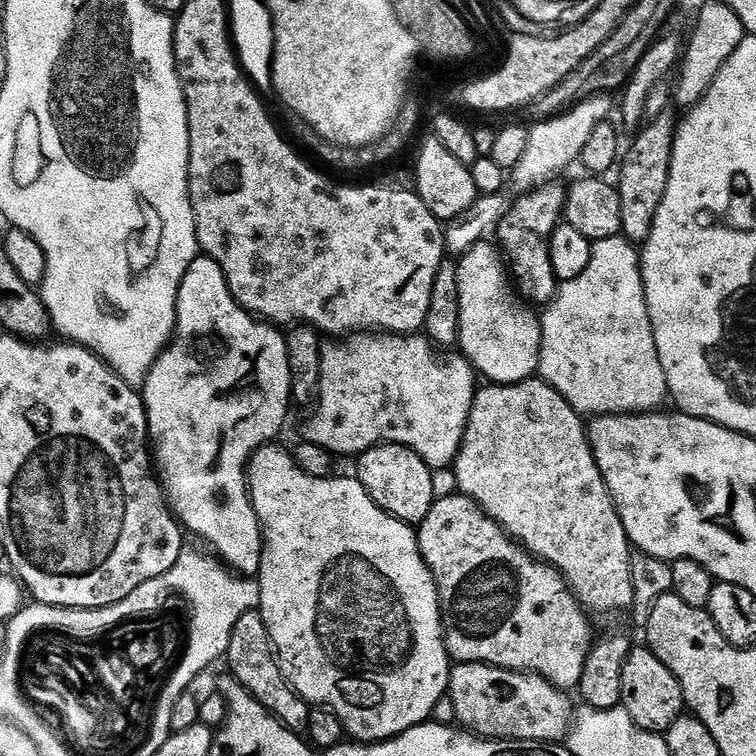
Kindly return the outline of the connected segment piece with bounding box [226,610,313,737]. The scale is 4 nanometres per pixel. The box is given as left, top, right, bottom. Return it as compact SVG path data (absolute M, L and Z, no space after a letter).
M253 610L238 618L238 626L234 626L234 634L230 634L230 646L226 657L227 671L252 695L269 714L286 730L295 736L303 737L308 731L310 714L313 709L307 700L303 700L294 691L282 674L280 663L272 650L272 639L266 630L266 622L259 611Z

